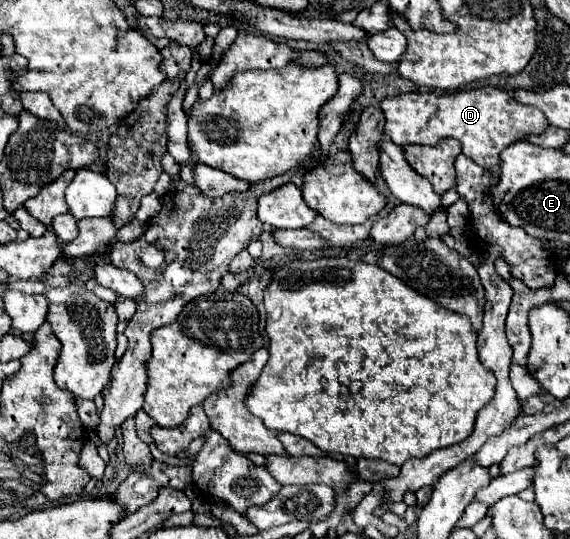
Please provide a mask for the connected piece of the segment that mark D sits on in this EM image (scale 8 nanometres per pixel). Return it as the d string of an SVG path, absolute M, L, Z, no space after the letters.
M475 88L457 94L437 94L437 92L411 92L395 98L385 98L381 110L387 118L385 136L397 144L437 144L443 138L455 138L463 144L463 154L469 156L483 168L499 166L499 154L519 140L531 134L545 132L549 122L545 114L533 106L517 102L511 94L499 88Z

